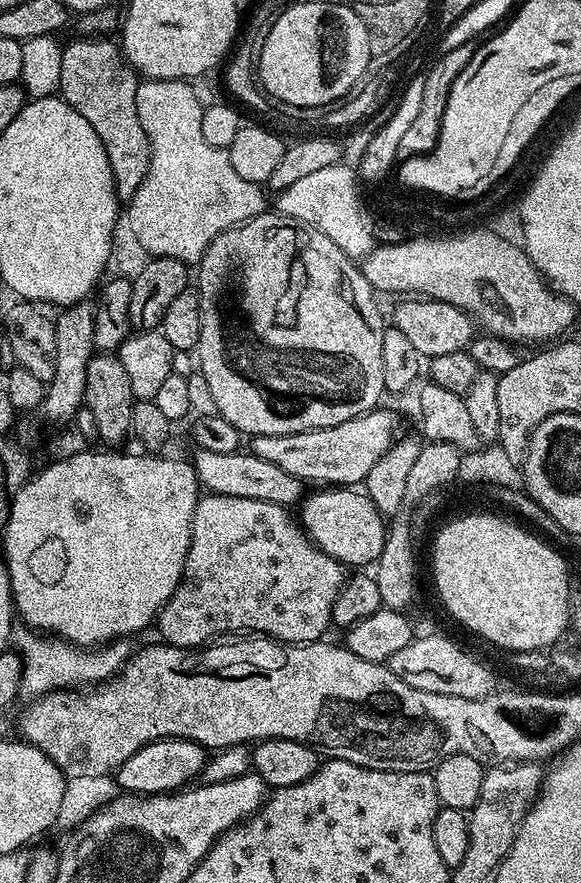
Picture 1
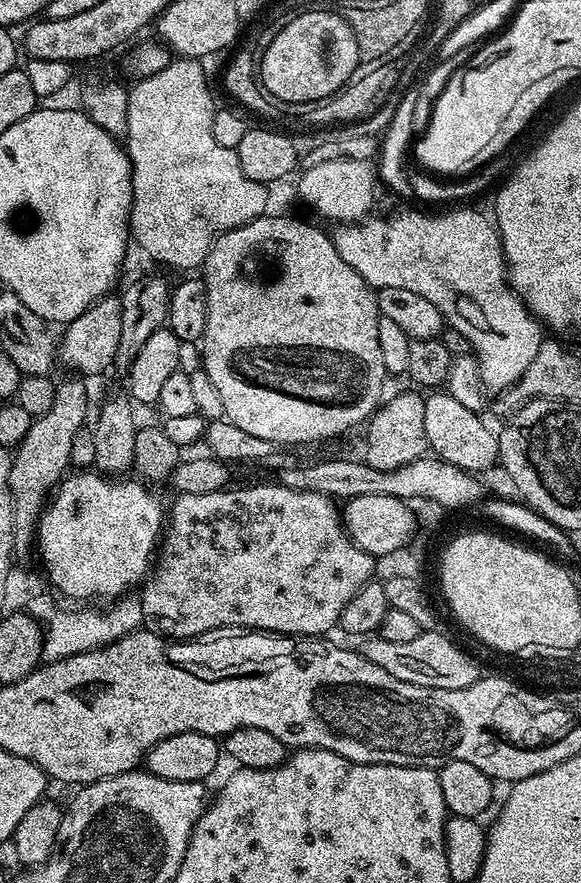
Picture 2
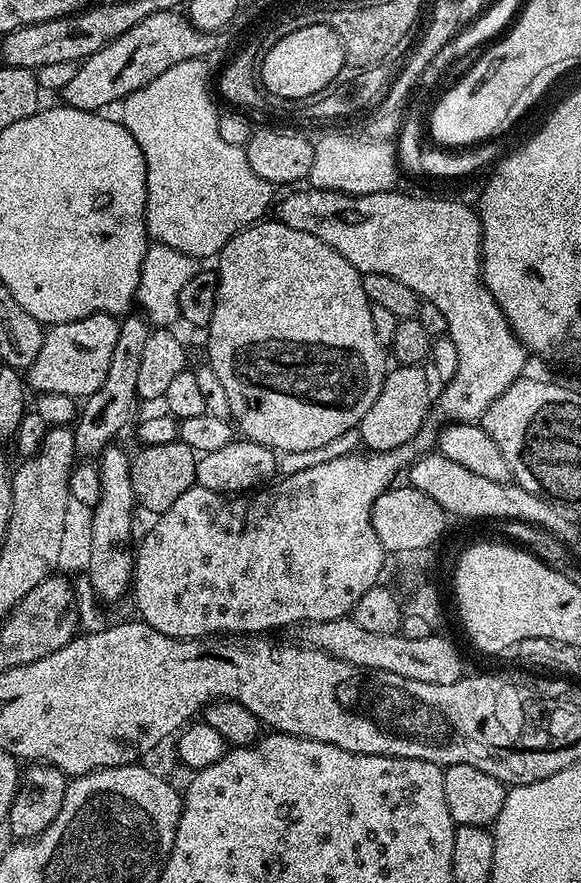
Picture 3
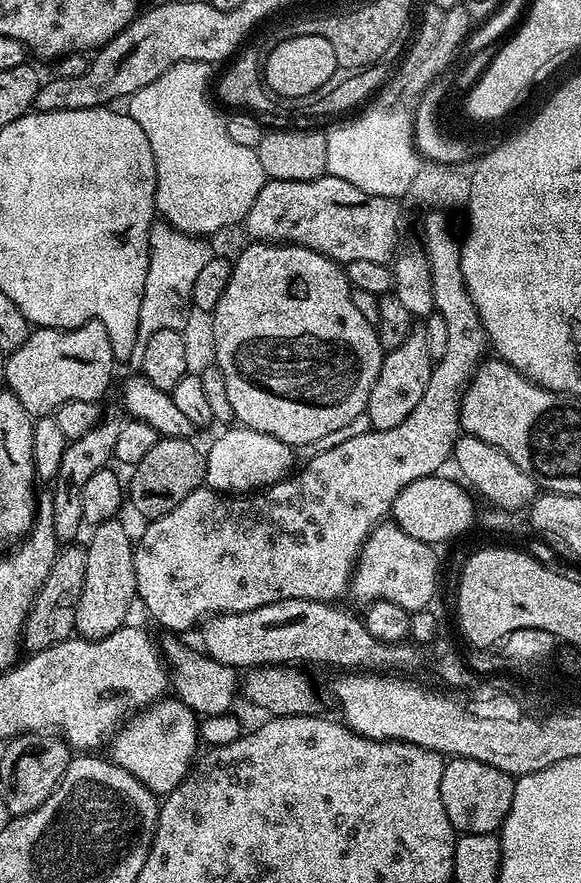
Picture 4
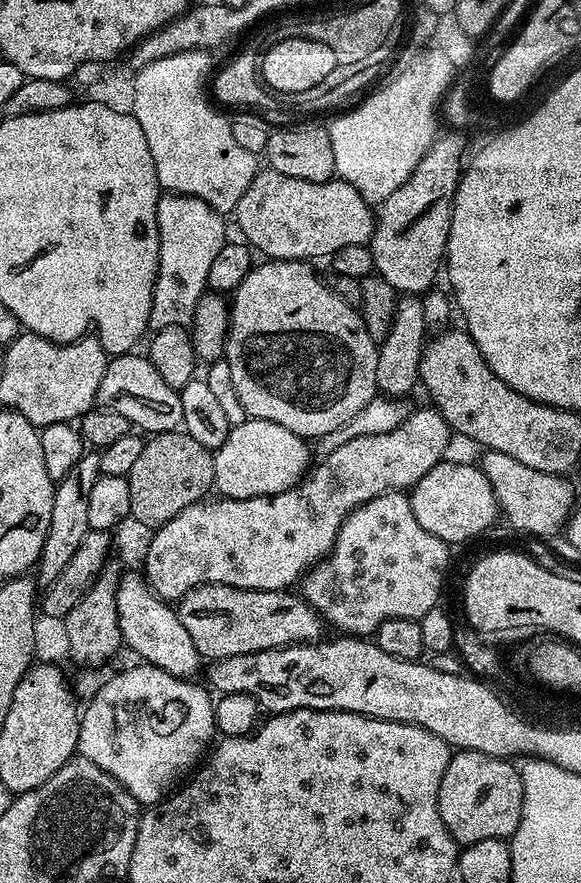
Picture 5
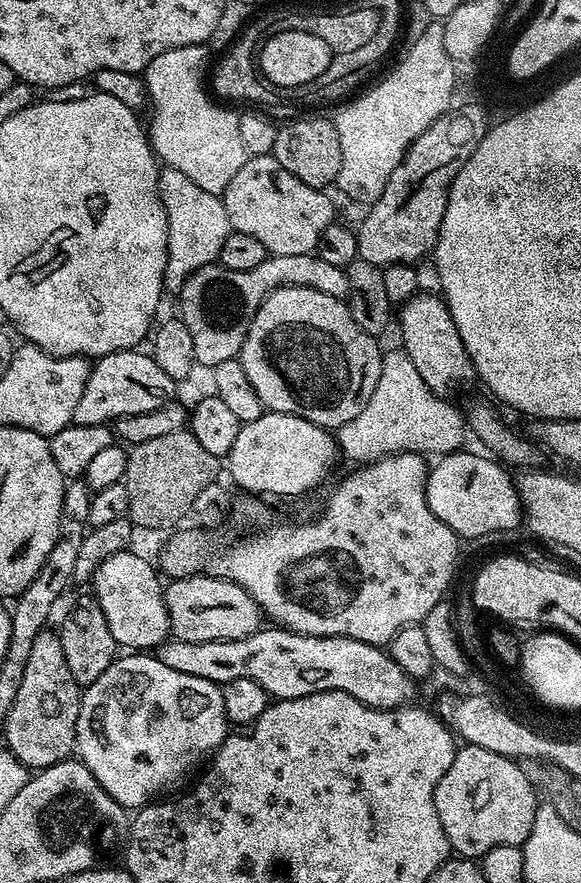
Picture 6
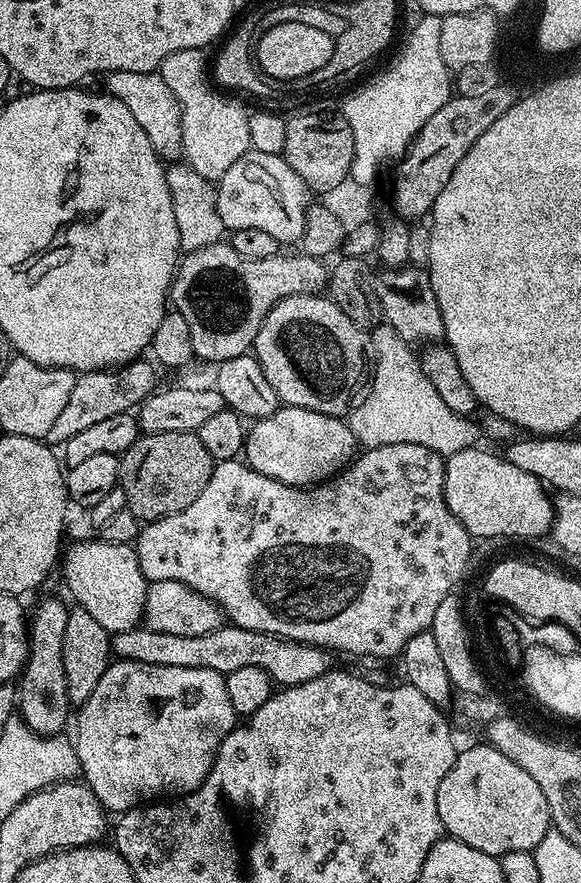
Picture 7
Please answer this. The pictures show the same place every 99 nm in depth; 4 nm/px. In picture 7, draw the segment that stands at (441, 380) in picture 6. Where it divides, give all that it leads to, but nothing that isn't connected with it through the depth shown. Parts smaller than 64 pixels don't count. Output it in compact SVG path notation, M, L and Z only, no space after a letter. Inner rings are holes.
M405 266L395 270L384 270L379 273L374 282L374 290L378 290L378 302L383 323L389 324L398 334L402 334L405 344L413 346L432 346L444 340L444 327L442 326L442 310L438 306L438 297L434 295L434 286L430 286L427 271L415 266Z

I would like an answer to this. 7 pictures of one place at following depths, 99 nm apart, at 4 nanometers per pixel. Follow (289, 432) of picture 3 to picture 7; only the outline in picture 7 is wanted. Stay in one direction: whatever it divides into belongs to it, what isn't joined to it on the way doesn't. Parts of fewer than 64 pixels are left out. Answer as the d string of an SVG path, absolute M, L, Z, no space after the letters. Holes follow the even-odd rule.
M324 294L291 296L275 304L258 330L254 355L269 379L270 386L274 386L281 405L341 418L347 417L357 404L364 401L376 363L371 335L365 329L354 326L354 322L350 322L339 306Z

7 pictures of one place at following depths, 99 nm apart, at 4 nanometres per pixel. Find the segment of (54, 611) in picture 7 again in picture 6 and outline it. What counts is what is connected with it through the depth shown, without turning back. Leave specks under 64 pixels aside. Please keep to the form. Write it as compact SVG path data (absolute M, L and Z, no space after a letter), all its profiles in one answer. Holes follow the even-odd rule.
M52 630L40 632L38 638L34 638L34 646L30 646L22 687L2 725L7 750L29 770L49 768L69 759L76 746L81 695L81 684L74 682L74 674L70 674L70 666L66 666L59 635Z

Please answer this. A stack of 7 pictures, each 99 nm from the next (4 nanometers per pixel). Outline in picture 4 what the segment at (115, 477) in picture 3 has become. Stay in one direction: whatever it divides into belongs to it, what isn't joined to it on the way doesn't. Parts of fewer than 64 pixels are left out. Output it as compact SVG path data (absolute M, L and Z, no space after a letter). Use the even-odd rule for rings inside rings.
M120 518L104 521L95 525L91 529L92 537L86 545L85 556L85 585L82 588L82 594L78 599L76 606L76 624L75 635L85 640L101 640L114 630L125 627L128 616L128 607L131 606L132 600L137 599L136 594L136 575L134 574L134 536L128 533L128 528L123 524Z

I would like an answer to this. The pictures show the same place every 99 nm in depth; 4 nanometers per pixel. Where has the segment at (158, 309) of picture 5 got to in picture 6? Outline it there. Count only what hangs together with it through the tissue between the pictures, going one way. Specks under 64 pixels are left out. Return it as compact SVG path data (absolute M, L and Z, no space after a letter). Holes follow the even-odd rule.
M168 165L160 168L159 192L167 216L168 254L164 283L169 291L176 292L194 270L219 259L222 245L232 232L232 227L223 199L197 186L180 170Z

